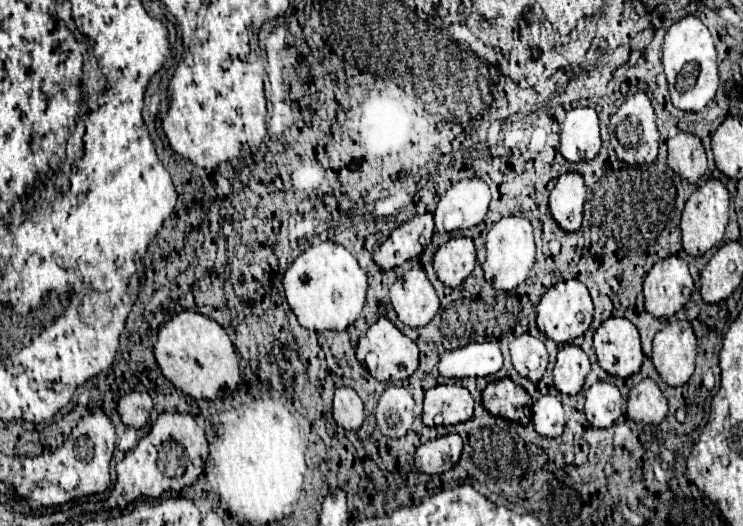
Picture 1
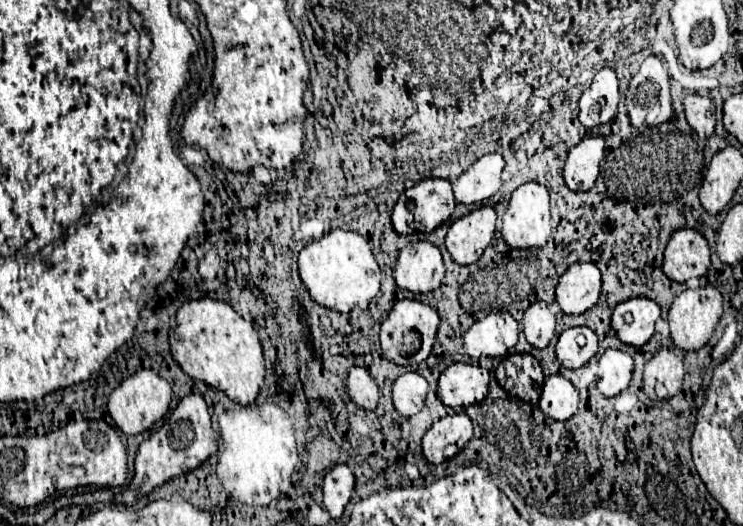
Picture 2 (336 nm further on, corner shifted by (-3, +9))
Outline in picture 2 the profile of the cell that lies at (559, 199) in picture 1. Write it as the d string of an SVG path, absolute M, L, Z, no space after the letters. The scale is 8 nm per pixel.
M584 137L564 163L564 181L570 191L590 191L604 159L604 137Z

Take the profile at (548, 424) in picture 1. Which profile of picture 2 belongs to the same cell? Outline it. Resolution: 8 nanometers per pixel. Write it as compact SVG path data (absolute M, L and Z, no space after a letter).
M552 375L546 379L540 395L540 411L556 421L570 419L578 409L578 393L568 379Z

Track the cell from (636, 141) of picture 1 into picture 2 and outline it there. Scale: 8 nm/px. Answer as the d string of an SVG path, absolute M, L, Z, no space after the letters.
M658 57L644 59L626 91L626 113L632 127L660 125L672 117L668 73Z

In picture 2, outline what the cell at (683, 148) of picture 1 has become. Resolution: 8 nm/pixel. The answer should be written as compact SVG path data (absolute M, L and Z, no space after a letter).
M688 95L684 99L684 113L688 125L698 133L700 139L708 139L714 133L714 103L708 97Z

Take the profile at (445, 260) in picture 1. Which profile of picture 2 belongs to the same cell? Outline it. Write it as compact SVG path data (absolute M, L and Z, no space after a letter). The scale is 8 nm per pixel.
M480 207L454 221L446 233L446 249L458 265L476 263L494 237L496 213L492 207Z

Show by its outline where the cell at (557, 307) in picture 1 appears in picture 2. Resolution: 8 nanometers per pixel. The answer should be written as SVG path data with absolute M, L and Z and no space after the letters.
M594 263L570 265L556 287L556 303L566 315L582 315L592 309L601 294L601 273Z

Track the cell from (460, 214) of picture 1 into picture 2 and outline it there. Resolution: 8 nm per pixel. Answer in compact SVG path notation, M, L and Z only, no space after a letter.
M490 153L490 155L480 157L452 185L456 203L460 203L460 205L474 205L474 203L488 201L500 189L502 169L504 169L502 155Z

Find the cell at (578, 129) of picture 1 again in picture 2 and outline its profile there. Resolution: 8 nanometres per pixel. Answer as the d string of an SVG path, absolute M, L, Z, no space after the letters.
M602 69L592 85L582 93L580 97L580 113L578 119L586 129L598 127L608 123L614 115L616 115L616 107L618 107L618 79L614 69Z

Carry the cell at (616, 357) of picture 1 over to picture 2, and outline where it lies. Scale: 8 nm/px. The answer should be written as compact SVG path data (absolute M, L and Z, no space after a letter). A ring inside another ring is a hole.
M644 297L628 299L620 303L612 313L612 331L616 337L632 347L642 347L654 333L654 323L660 317L660 307ZM624 313L630 313L634 321L630 325L624 323Z

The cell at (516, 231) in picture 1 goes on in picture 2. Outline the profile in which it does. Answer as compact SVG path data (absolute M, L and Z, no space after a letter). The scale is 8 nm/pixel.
M538 183L520 185L508 203L508 209L502 217L502 239L510 249L540 249L550 237L550 209L548 209L548 191Z

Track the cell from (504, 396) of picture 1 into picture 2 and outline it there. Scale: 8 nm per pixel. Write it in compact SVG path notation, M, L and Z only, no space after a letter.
M514 353L500 361L496 367L498 385L512 397L518 397L526 403L538 403L544 375L538 361L528 353Z

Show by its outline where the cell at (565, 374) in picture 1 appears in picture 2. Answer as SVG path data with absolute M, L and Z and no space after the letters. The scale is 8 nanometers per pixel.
M570 327L562 331L556 345L556 357L566 369L580 369L596 355L596 351L598 339L588 327Z

